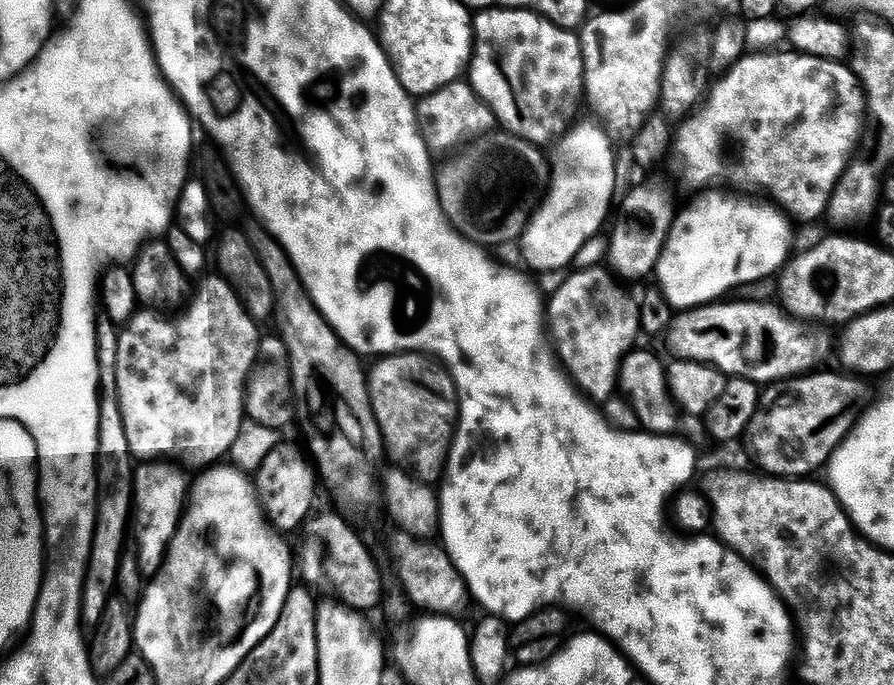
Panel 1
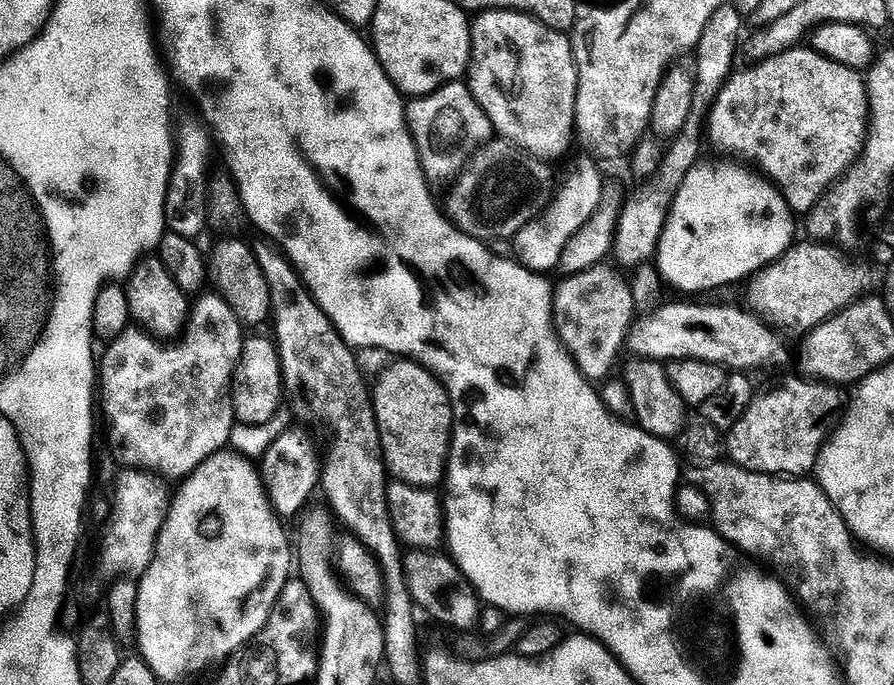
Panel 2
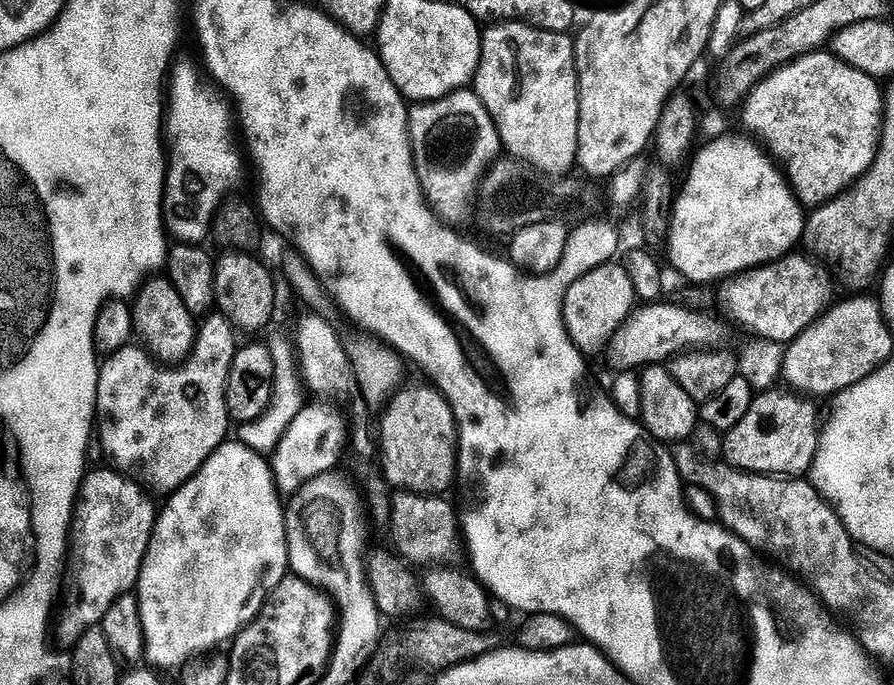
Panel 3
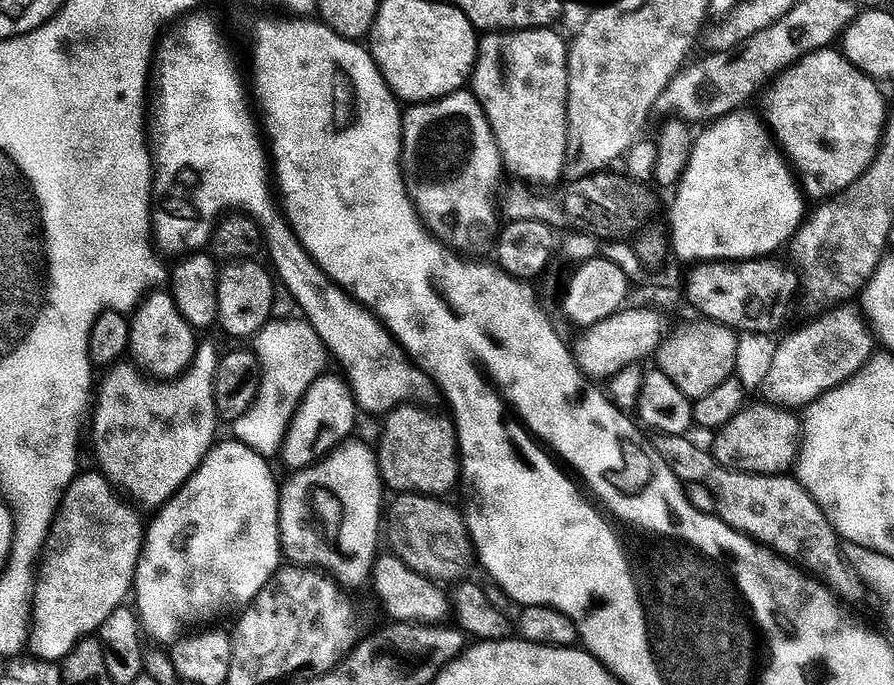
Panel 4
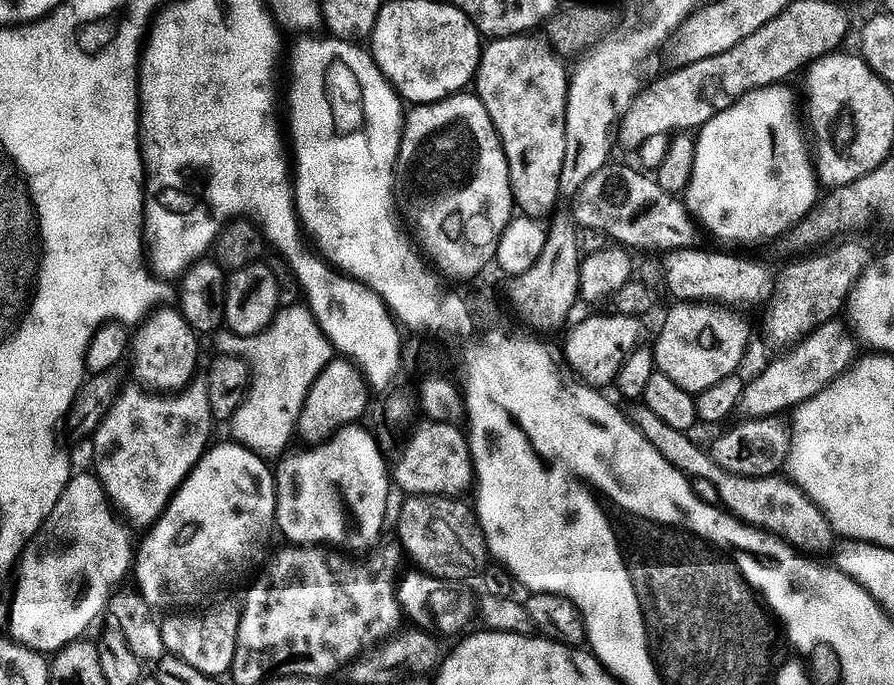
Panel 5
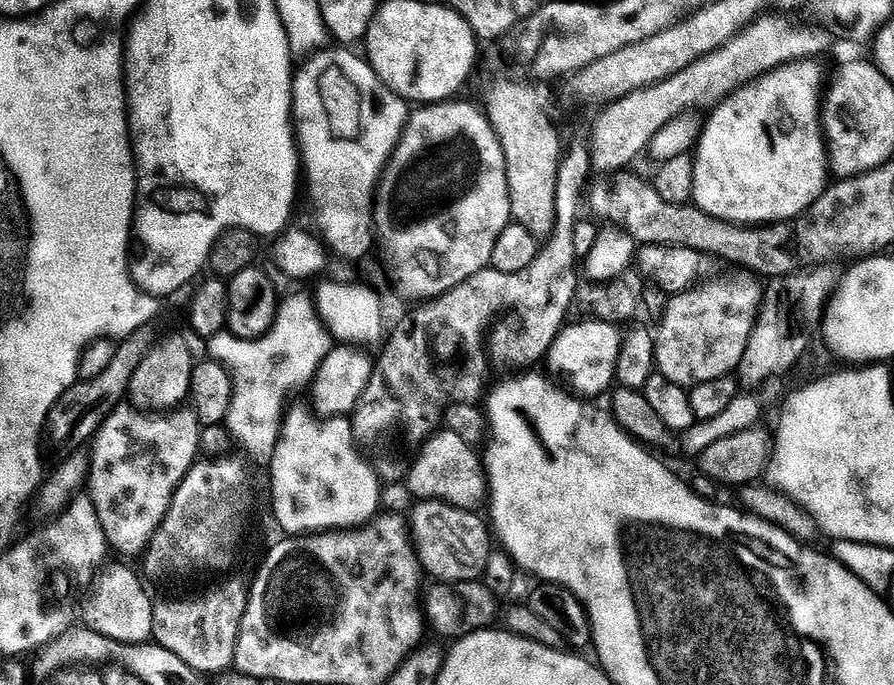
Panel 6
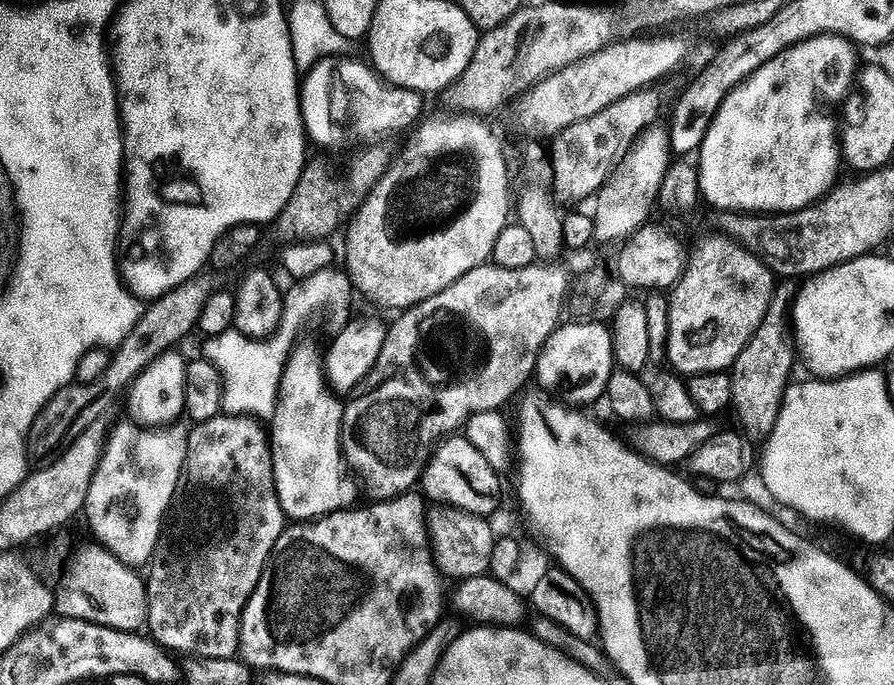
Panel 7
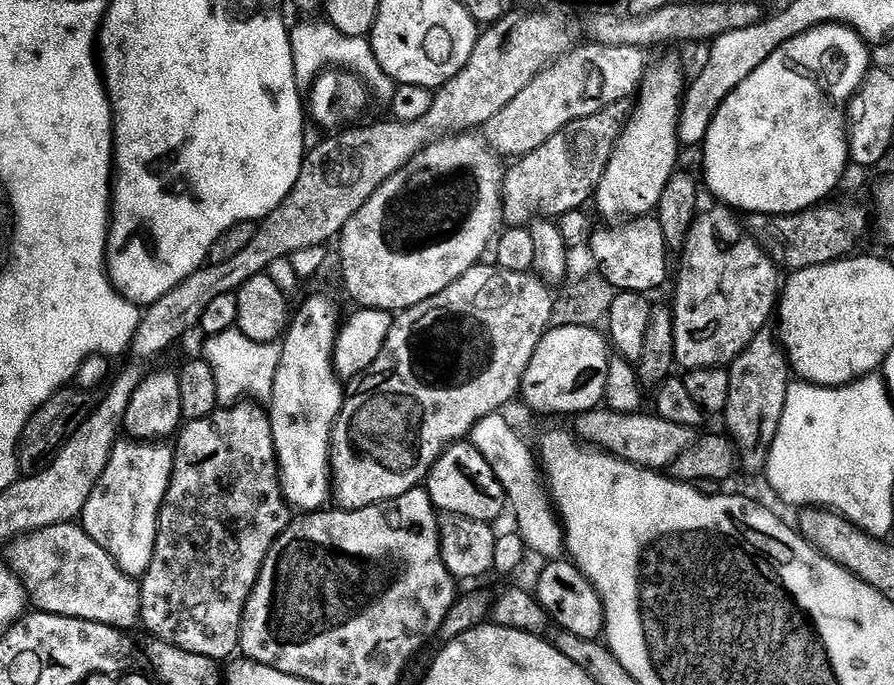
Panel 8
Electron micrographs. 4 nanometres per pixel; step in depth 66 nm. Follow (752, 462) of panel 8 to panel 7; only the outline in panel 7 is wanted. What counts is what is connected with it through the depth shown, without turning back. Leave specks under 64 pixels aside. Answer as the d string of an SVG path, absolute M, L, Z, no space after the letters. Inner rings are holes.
M788 278L781 279L777 283L774 294L771 296L771 302L770 302L770 306L767 308L766 318L762 320L762 325L759 326L758 330L755 331L754 338L750 340L745 350L743 350L742 354L738 356L738 358L735 360L733 364L733 366L751 366L753 370L752 371L742 370L742 372L746 372L746 373L740 376L740 368L732 368L732 381L734 382L734 402L738 404L740 403L746 404L747 410L750 412L751 416L758 422L758 428L760 431L764 432L763 434L771 433L772 425L775 424L777 420L777 416L780 413L781 406L784 403L784 395L787 392L787 389L790 384L790 379L788 380L788 378L790 376L790 370L794 366L794 354L796 355L796 348L795 348L795 345L793 344L793 341L791 340L791 337L789 336L790 330L789 330L789 327L787 330L786 324L788 323L789 325L790 311L793 305L793 302L795 301L795 297L796 297L796 286L788 286Z

